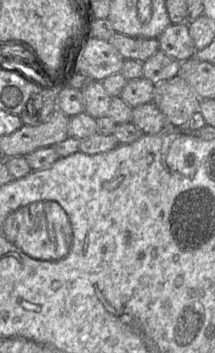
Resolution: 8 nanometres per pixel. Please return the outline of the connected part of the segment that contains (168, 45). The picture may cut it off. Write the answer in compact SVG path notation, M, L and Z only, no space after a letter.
M171 23L157 38L160 50L179 62L190 59L197 52L188 25Z

